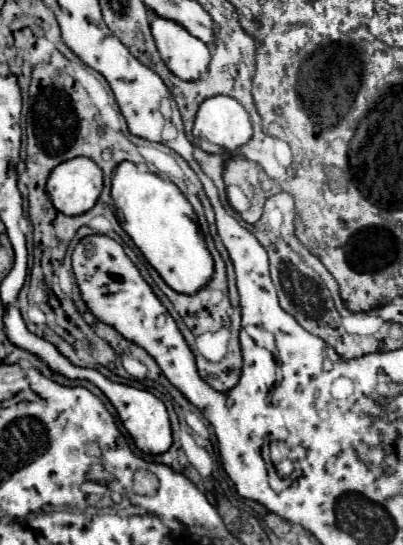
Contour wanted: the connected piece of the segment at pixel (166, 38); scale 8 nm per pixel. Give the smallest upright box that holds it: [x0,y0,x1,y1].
[152,16,210,82]

